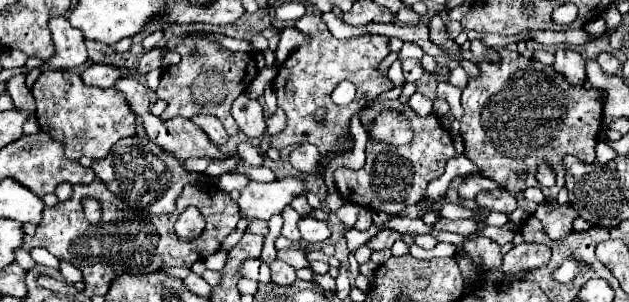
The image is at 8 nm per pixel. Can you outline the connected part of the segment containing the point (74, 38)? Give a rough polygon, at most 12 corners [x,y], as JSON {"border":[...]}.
{"border":[[65,16],[51,20],[55,56],[45,70],[87,62],[83,32]]}

